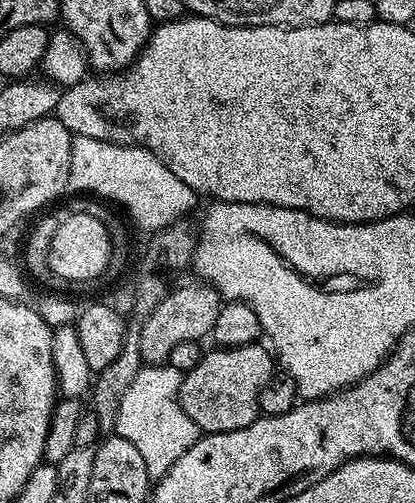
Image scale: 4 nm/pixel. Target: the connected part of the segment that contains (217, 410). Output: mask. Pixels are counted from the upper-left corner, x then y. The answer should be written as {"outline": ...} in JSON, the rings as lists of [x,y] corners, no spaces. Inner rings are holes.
{"outline":[[[261,343],[211,349],[210,353],[202,352],[199,363],[183,376],[180,389],[183,411],[202,434],[239,431],[257,420],[261,413],[259,391],[273,378],[274,354]]]}

